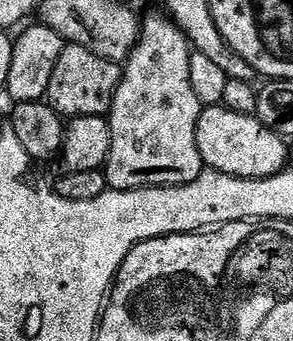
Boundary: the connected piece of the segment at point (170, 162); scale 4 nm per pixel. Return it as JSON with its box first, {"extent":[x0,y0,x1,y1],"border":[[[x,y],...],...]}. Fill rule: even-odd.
{"extent":[106,35,205,192],"border":[[[140,35],[131,57],[121,72],[119,89],[113,98],[109,113],[113,150],[109,150],[106,173],[107,186],[113,192],[132,192],[142,188],[176,188],[193,182],[205,170],[201,150],[197,150],[197,118],[204,105],[193,94],[193,82],[189,82],[189,66],[193,49],[186,36]]]}

